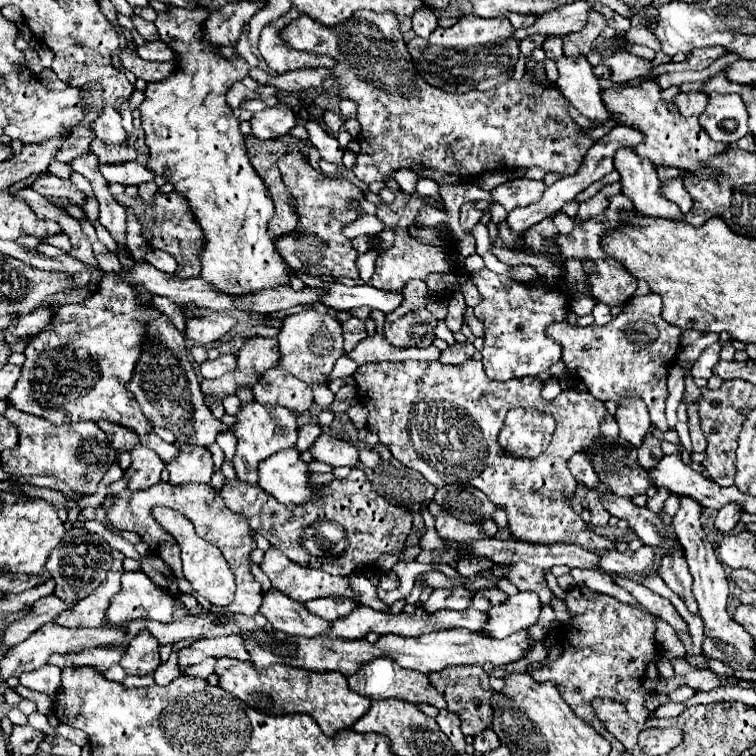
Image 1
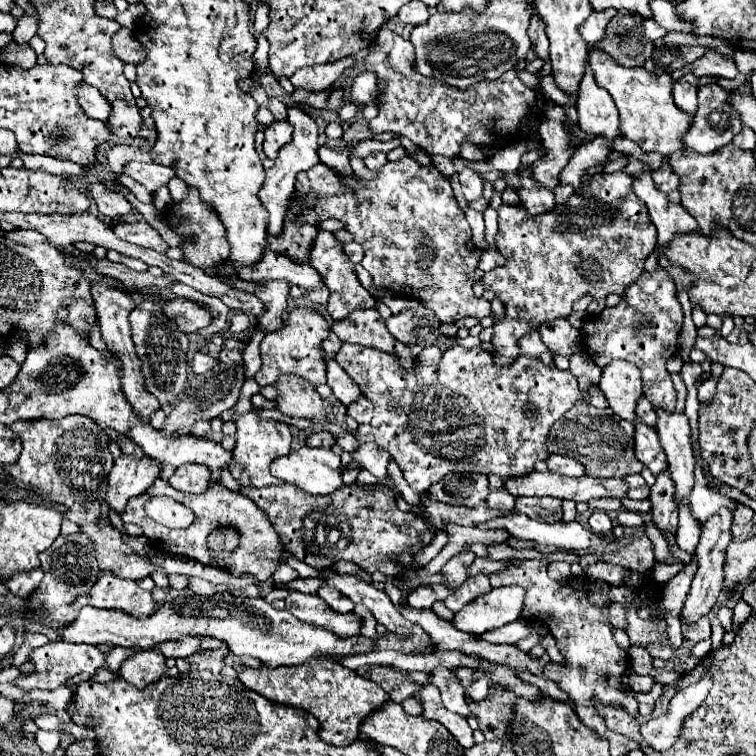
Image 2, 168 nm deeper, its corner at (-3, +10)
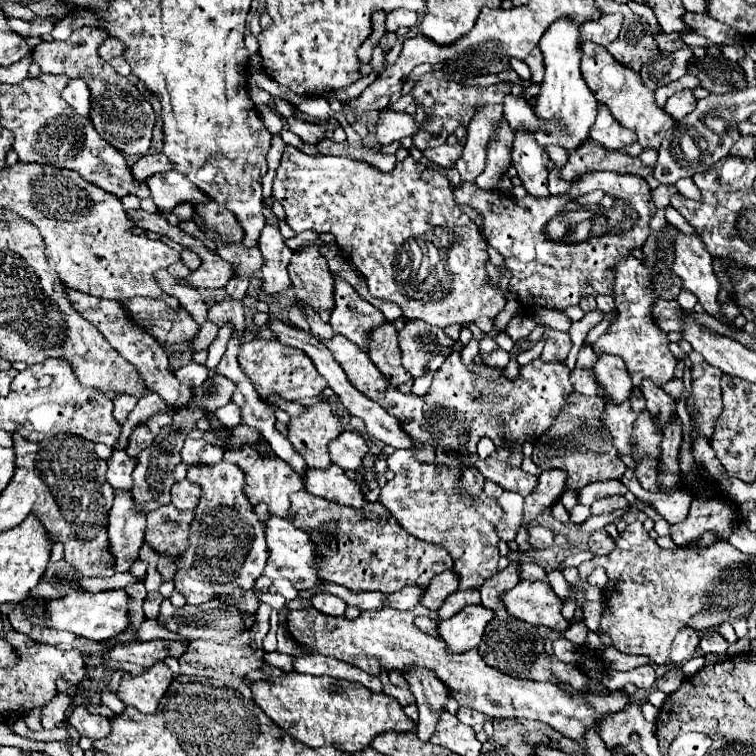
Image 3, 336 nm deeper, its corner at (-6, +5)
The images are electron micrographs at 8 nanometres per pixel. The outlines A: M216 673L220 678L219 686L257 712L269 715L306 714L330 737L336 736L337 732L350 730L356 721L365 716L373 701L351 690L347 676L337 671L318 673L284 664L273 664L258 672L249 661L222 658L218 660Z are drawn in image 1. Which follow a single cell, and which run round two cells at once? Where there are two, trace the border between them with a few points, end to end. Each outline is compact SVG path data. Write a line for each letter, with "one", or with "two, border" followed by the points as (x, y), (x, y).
A: one

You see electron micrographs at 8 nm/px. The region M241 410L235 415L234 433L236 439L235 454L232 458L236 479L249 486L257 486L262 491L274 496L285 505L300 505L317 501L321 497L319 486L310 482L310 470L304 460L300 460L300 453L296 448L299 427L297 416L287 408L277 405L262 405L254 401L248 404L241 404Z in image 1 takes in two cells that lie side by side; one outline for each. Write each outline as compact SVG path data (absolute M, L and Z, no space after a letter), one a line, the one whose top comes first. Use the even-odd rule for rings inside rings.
M254 401L241 404L241 410L235 415L234 433L236 439L235 454L232 458L236 479L249 486L258 484L258 468L262 461L282 449L295 449L299 427L297 416L287 408L277 405L262 405Z
M282 449L262 461L257 487L285 505L300 505L321 497L319 486L310 482L310 470L295 449Z

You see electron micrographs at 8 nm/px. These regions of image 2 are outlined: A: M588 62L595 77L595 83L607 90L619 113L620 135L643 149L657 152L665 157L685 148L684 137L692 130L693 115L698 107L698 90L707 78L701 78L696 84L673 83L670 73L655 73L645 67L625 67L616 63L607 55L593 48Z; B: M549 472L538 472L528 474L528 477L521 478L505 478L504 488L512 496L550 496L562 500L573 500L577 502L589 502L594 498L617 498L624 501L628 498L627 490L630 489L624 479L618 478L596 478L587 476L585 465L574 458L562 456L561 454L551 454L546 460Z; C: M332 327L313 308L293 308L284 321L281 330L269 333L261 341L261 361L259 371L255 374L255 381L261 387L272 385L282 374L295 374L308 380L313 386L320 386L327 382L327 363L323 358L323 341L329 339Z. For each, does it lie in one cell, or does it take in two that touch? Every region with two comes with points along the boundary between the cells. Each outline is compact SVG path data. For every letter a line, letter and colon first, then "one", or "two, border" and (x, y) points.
A: two, border (674, 83), (671, 88), (672, 100), (679, 108), (692, 115)
B: two, border (549, 471), (569, 477), (586, 475)
C: one

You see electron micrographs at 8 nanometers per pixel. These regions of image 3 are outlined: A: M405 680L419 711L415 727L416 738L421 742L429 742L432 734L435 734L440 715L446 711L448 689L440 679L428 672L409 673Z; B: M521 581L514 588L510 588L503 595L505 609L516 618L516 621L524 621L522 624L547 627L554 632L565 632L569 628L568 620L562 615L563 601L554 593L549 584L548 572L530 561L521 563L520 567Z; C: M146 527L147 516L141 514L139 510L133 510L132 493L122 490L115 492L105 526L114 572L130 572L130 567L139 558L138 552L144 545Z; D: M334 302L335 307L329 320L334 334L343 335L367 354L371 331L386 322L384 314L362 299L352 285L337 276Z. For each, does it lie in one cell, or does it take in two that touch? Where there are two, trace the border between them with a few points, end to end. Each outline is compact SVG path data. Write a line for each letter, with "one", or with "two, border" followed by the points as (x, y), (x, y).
A: one
B: two, border (521, 579), (540, 580), (548, 584)
C: one
D: one

